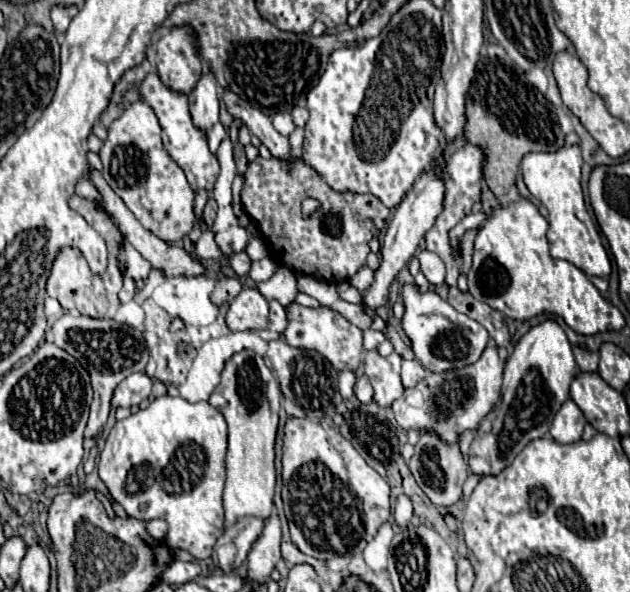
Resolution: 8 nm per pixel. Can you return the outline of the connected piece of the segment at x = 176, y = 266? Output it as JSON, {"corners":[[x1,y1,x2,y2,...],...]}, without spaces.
{"corners":[[91,171,91,183,99,189,99,193,103,195,103,201,105,201,105,211,109,213,109,217,115,221,115,225,119,227,119,231,123,233,123,237,143,255,143,259,147,259,153,267,157,269,163,269,165,275,191,275,191,277,197,277,203,273,203,265,201,261,197,261,193,255,189,255,185,249,179,249,179,247,169,247,165,245,165,241,161,241,159,237,151,235,151,231,147,231,139,219,135,219,135,215,131,215,129,207,123,203,123,199,119,199,119,195,115,195,111,191,111,187,107,185,107,181,103,179,103,175,99,171]]}

